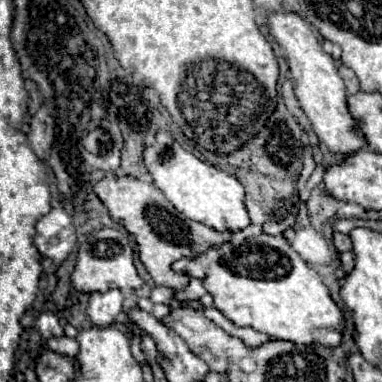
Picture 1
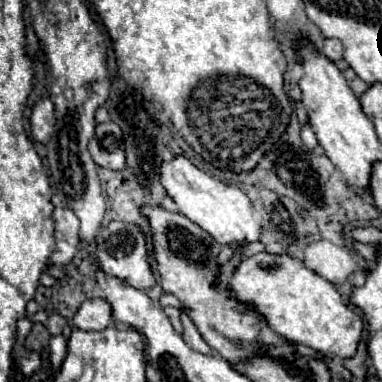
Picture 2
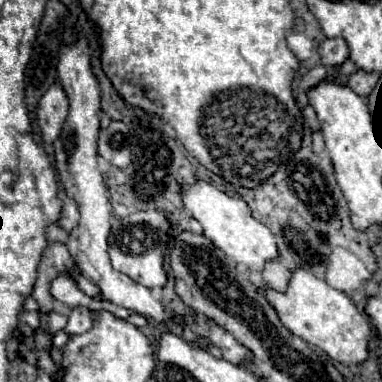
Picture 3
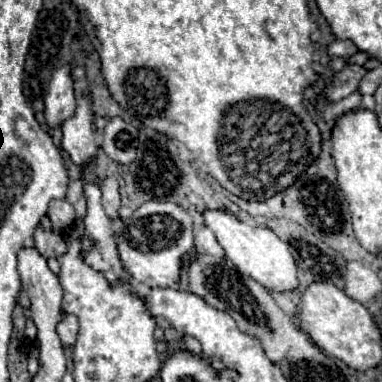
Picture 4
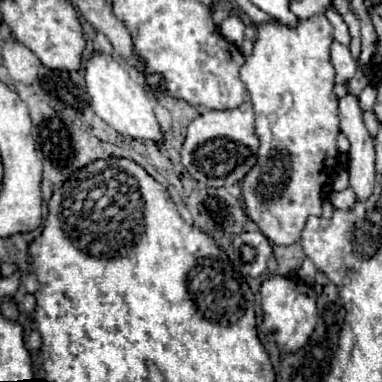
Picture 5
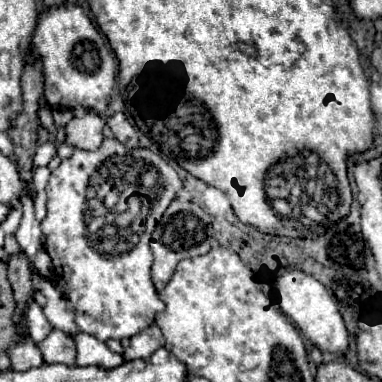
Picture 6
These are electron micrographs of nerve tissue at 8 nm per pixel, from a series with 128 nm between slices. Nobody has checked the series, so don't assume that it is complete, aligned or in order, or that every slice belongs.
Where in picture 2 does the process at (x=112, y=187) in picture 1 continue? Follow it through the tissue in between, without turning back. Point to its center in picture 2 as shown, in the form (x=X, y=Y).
(x=186, y=254)

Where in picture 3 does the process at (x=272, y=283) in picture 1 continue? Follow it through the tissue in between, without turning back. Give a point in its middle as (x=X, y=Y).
(x=325, y=318)

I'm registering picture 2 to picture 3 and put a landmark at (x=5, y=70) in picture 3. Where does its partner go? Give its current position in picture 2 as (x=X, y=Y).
(x=5, y=70)

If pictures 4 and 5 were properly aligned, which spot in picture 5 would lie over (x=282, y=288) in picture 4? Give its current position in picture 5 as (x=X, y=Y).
(x=115, y=82)

